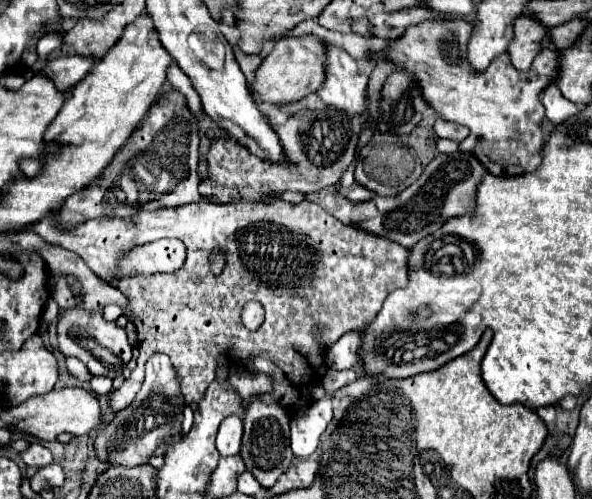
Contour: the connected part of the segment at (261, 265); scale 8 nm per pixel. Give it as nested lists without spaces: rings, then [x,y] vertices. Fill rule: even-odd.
[[[282,199],[266,205],[266,203],[254,203],[254,201],[234,201],[226,205],[216,205],[210,201],[198,201],[190,205],[178,205],[178,207],[164,207],[150,213],[138,213],[138,217],[100,217],[86,221],[78,225],[74,231],[58,231],[52,221],[54,213],[46,215],[42,221],[32,225],[30,229],[36,231],[44,241],[64,247],[78,257],[102,279],[108,283],[116,281],[114,273],[118,269],[118,261],[126,251],[130,251],[136,245],[150,243],[154,239],[162,237],[176,237],[186,245],[188,257],[176,273],[170,275],[150,275],[150,277],[126,277],[118,281],[118,289],[130,299],[130,313],[128,321],[136,325],[138,331],[138,365],[132,371],[132,375],[124,381],[120,389],[112,391],[110,397],[110,411],[120,411],[134,401],[140,385],[145,378],[146,361],[154,353],[165,353],[172,359],[172,365],[176,367],[182,395],[186,397],[186,405],[198,403],[202,395],[206,393],[208,385],[214,379],[214,371],[218,363],[224,365],[236,365],[244,361],[252,361],[258,373],[266,373],[274,379],[274,393],[272,395],[260,395],[266,403],[278,403],[284,407],[304,407],[310,399],[312,389],[312,377],[318,377],[318,367],[324,361],[324,353],[328,347],[340,339],[346,331],[362,329],[382,309],[382,301],[388,297],[390,291],[406,287],[408,285],[408,249],[402,245],[396,245],[394,241],[388,241],[386,237],[376,237],[364,231],[358,231],[356,227],[344,225],[334,215],[318,207],[316,203],[302,201],[298,205],[290,205]],[[214,245],[220,245],[226,253],[226,269],[220,277],[214,277],[210,273],[208,255]],[[248,301],[260,301],[266,309],[266,321],[256,329],[248,331],[242,325],[240,313],[242,307]],[[316,325],[324,325],[322,335],[314,335]],[[304,385],[308,385],[308,395],[302,395]]]

